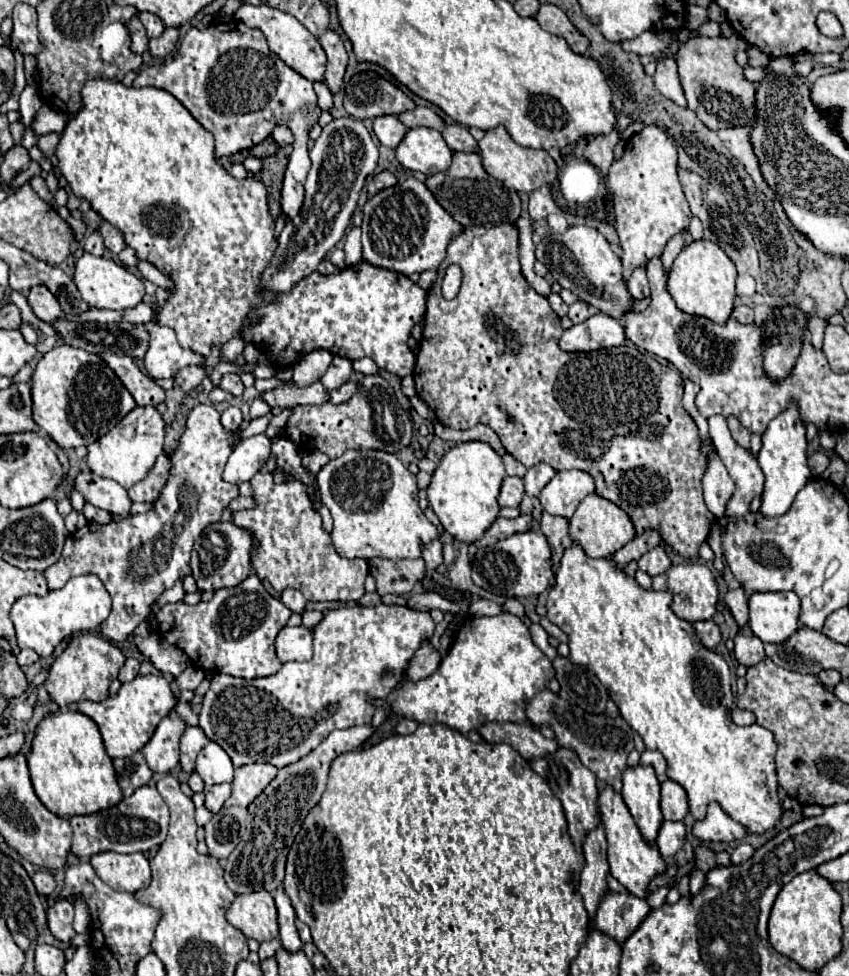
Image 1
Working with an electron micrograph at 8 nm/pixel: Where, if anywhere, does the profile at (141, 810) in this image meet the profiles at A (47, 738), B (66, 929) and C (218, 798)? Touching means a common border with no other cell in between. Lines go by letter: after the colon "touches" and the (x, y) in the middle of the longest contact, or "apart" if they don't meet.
A: touches (96, 811)
B: apart
C: apart

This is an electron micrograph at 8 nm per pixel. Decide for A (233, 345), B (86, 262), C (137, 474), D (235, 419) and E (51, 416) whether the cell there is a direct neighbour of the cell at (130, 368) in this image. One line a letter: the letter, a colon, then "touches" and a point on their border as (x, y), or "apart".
A: apart
B: apart
C: touches (146, 405)
D: apart
E: touches (119, 378)

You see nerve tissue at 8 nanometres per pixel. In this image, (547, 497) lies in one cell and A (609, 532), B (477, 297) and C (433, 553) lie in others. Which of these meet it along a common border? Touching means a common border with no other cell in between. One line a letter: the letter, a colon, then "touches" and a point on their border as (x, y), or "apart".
A: touches (578, 505)
B: touches (582, 471)
C: apart

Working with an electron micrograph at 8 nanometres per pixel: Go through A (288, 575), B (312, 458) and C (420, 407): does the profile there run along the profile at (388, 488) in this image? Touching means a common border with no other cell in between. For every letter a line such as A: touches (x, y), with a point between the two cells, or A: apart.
A: touches (341, 555)
B: touches (322, 466)
C: apart

